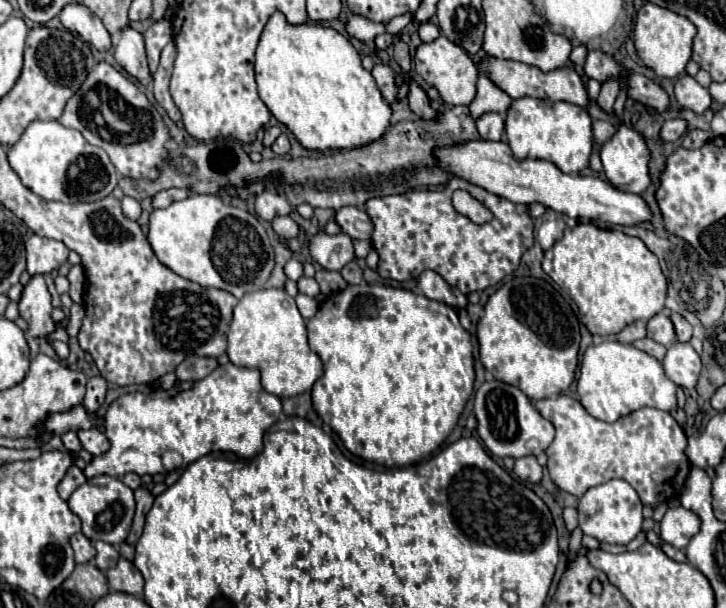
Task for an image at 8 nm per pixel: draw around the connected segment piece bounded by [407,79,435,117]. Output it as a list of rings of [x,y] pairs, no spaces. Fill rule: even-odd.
[[[407,79],[409,83],[409,93],[407,93],[407,99],[409,99],[409,107],[415,115],[419,117],[433,117],[433,107],[429,105],[429,99],[425,95],[425,91],[413,81],[413,79]]]

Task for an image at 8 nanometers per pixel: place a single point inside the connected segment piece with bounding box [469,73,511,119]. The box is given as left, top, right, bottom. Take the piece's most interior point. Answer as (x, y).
(489, 97)

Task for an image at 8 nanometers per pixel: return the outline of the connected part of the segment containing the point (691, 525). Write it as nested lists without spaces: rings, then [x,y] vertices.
[[[669,507],[667,513],[661,519],[661,539],[677,549],[685,549],[693,533],[699,529],[699,521],[695,513],[689,513],[687,509],[679,507]]]

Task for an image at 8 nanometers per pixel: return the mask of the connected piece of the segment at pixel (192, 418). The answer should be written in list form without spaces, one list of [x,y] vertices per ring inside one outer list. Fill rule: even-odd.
[[[233,363],[219,365],[213,373],[209,373],[205,379],[193,383],[191,389],[179,391],[177,395],[167,395],[165,391],[157,393],[127,393],[115,399],[107,413],[105,413],[105,435],[111,443],[111,449],[99,457],[93,457],[91,463],[85,467],[85,477],[91,479],[95,475],[111,475],[111,477],[123,477],[125,473],[133,471],[137,475],[155,475],[165,473],[161,465],[161,457],[165,451],[177,451],[183,457],[183,465],[193,463],[195,459],[209,455],[209,453],[225,453],[231,451],[239,459],[251,459],[261,453],[263,449],[263,435],[265,431],[279,419],[281,415],[281,399],[267,393],[261,387],[261,375],[257,369],[245,369],[237,367]]]

